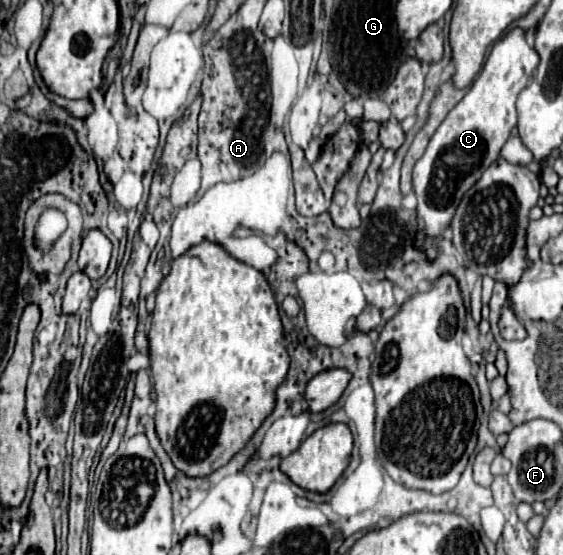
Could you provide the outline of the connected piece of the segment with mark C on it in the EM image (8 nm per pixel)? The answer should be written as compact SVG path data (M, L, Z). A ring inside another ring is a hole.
M523 28L509 30L499 42L495 42L479 78L463 100L449 112L439 130L433 134L425 154L413 168L413 188L417 194L417 216L425 222L417 234L417 246L421 246L429 258L439 252L439 236L445 226L451 224L455 208L461 196L481 178L483 170L499 158L501 146L507 142L511 128L517 124L515 100L519 92L531 82L533 72L539 66L539 54L525 40Z

